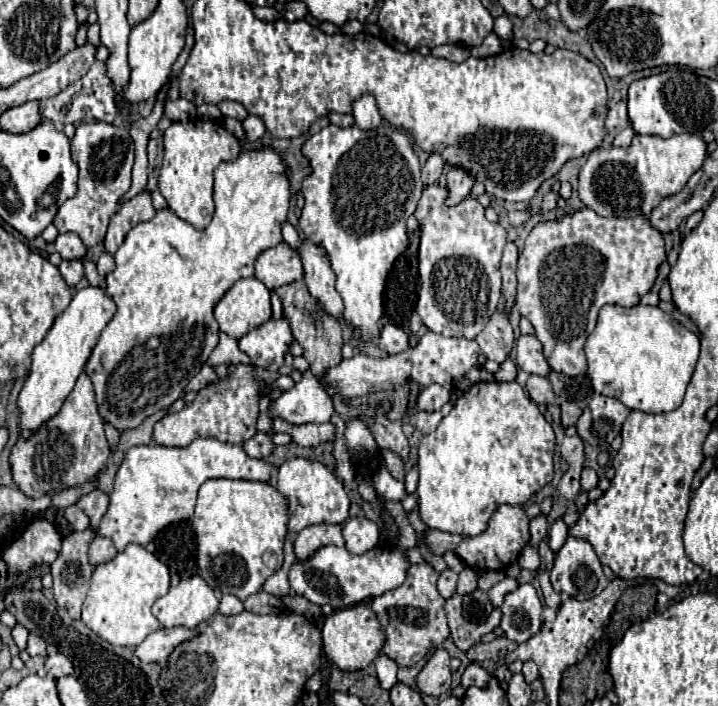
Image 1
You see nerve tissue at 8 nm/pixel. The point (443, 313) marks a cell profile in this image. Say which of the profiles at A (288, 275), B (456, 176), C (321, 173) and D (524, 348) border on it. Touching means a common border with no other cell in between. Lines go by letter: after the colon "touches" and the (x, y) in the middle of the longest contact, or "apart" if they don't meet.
A: apart
B: touches (448, 196)
C: touches (418, 200)
D: apart

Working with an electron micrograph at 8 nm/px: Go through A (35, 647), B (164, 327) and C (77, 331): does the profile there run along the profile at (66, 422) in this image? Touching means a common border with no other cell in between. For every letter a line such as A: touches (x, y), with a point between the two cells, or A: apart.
A: apart
B: touches (94, 396)
C: touches (55, 413)

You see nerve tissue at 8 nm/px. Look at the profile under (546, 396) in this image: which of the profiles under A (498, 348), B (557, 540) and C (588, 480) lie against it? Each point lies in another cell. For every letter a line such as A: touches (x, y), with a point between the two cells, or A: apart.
A: apart
B: apart
C: apart

